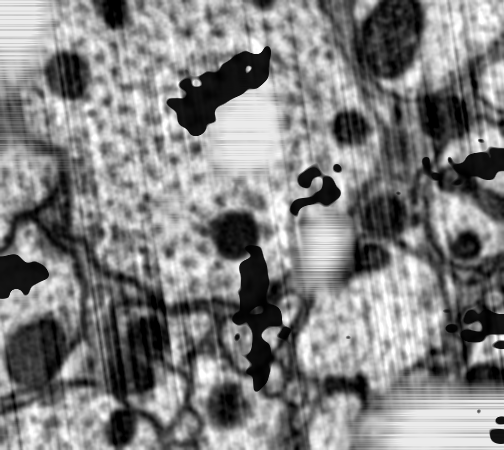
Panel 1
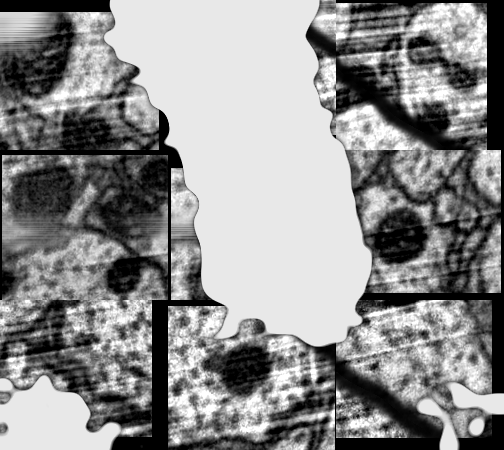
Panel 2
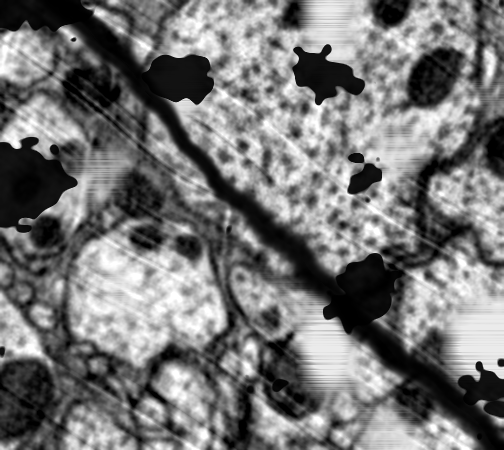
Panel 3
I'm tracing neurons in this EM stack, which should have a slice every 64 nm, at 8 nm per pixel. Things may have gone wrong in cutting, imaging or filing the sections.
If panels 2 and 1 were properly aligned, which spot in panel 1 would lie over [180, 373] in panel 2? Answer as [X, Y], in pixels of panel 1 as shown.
[171, 235]

